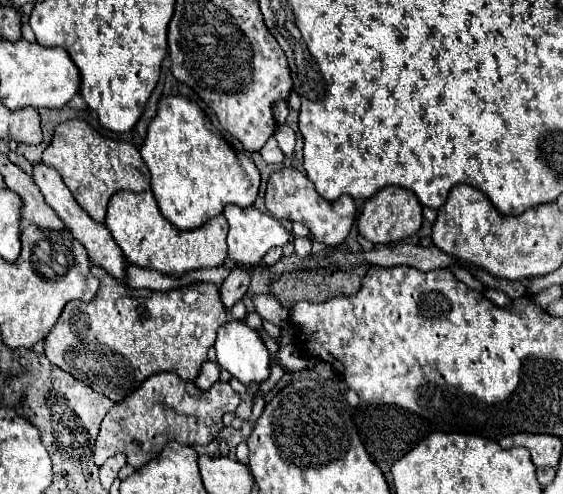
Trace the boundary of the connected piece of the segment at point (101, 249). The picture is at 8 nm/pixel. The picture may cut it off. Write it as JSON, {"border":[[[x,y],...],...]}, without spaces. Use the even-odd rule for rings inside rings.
{"border":[[[37,162],[33,164],[33,180],[37,184],[37,188],[43,192],[45,196],[45,202],[59,214],[59,218],[65,222],[67,230],[73,234],[75,240],[79,240],[87,252],[89,252],[89,260],[91,264],[97,264],[101,266],[107,274],[111,274],[115,280],[119,282],[125,282],[125,256],[121,252],[121,248],[115,244],[115,240],[111,238],[111,232],[105,228],[105,224],[97,224],[95,220],[91,220],[87,216],[87,212],[83,208],[77,206],[75,198],[71,196],[71,192],[67,190],[67,186],[63,184],[61,180],[61,174],[53,168],[53,166],[47,166],[43,162]]]}

